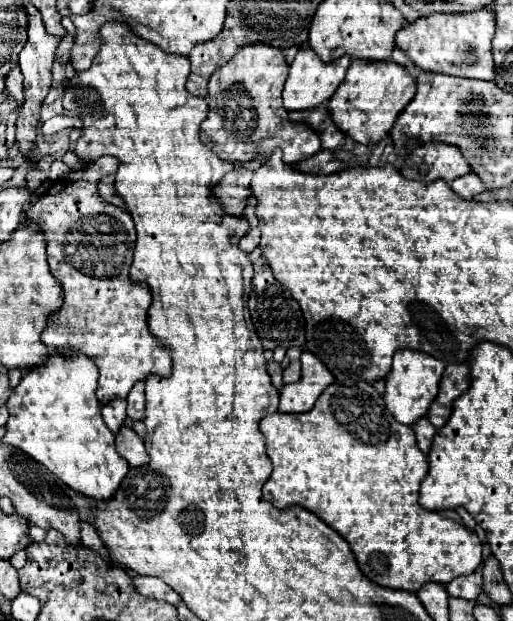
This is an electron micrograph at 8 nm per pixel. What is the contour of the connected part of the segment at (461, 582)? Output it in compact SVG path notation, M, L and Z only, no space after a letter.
M477 569L475 573L467 575L467 577L455 577L451 583L445 585L449 597L465 597L465 599L471 599L475 601L479 591L481 591L481 585L483 585L483 577L481 577L481 571Z

